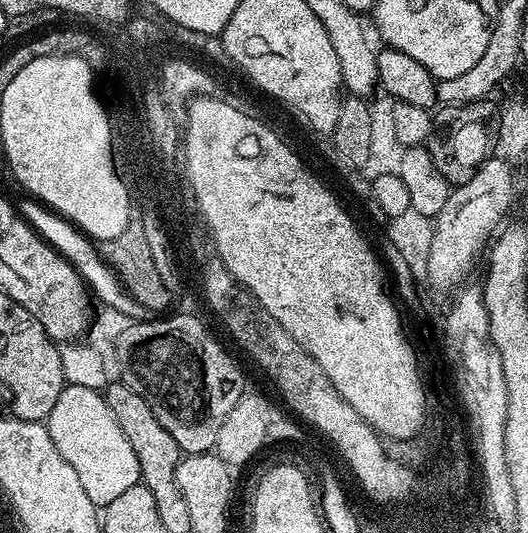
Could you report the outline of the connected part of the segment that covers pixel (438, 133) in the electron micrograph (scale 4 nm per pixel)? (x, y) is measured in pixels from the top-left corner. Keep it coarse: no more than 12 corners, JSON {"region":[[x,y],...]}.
{"region":[[493,100],[442,105],[427,149],[461,186],[494,153]]}

